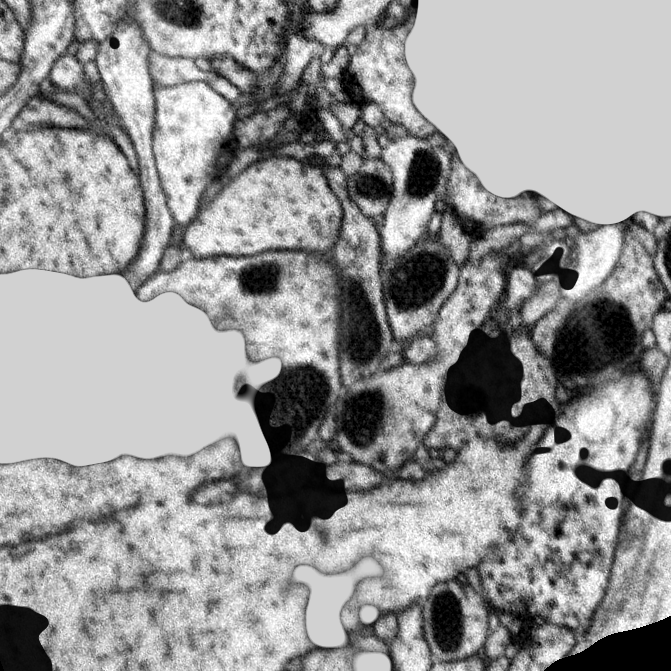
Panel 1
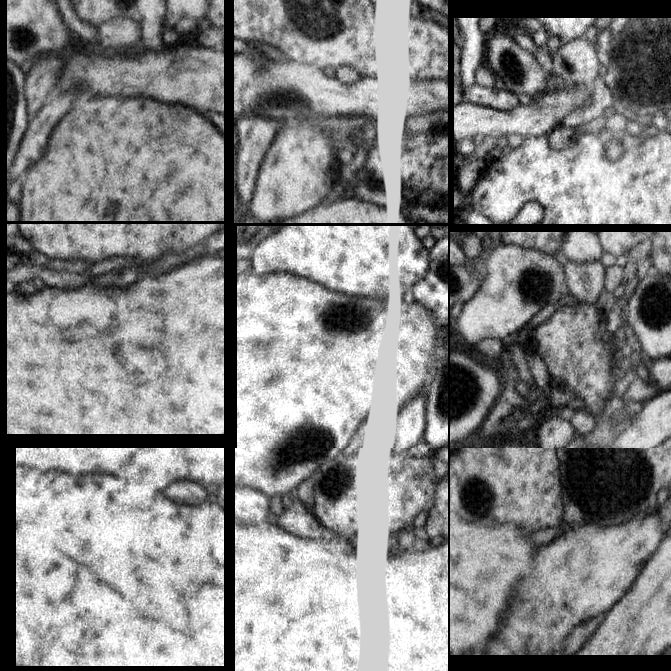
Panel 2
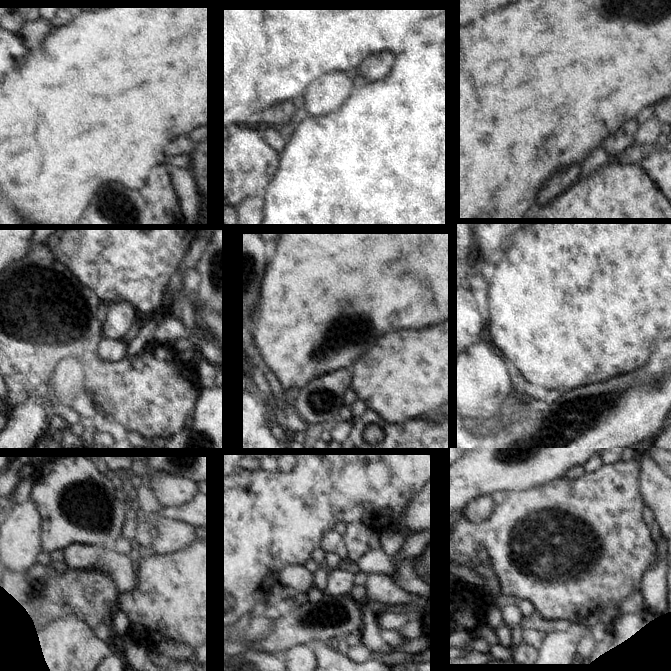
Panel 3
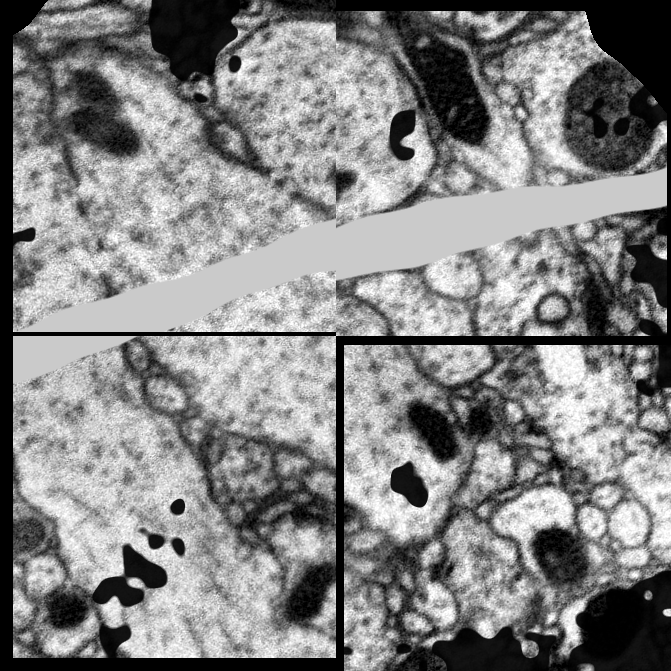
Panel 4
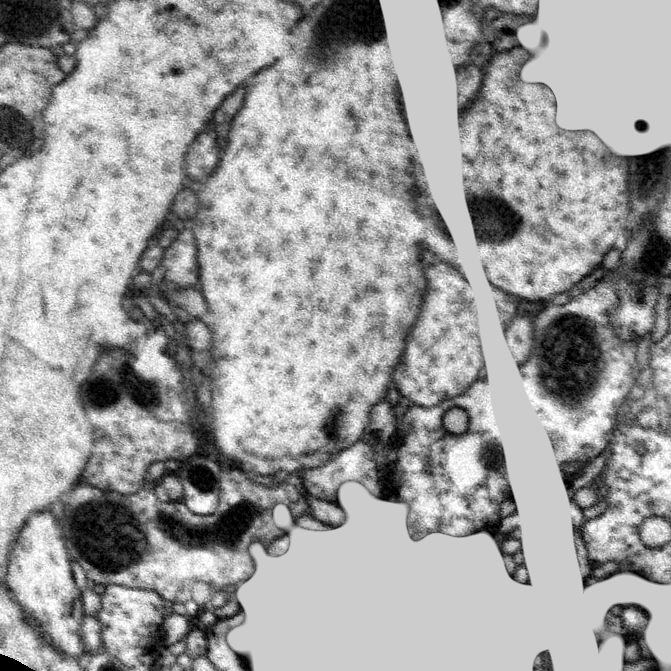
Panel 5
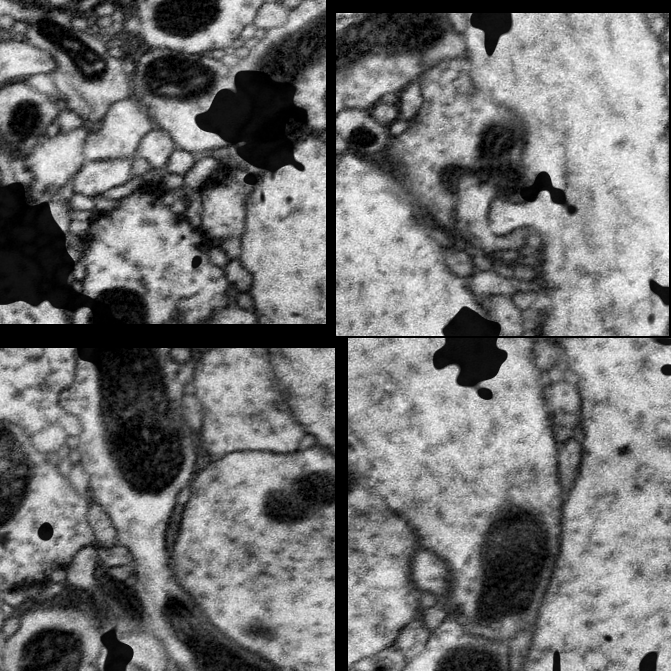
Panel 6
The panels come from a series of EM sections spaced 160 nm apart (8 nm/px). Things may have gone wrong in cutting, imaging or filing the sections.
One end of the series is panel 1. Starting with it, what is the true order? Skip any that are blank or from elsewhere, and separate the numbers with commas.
1, 2, 3, 4, 5, 6

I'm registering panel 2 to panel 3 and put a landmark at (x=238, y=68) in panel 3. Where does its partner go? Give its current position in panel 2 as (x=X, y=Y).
(x=298, y=579)

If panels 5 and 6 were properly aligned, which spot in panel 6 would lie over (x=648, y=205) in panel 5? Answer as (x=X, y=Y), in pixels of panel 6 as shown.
(x=166, y=607)

